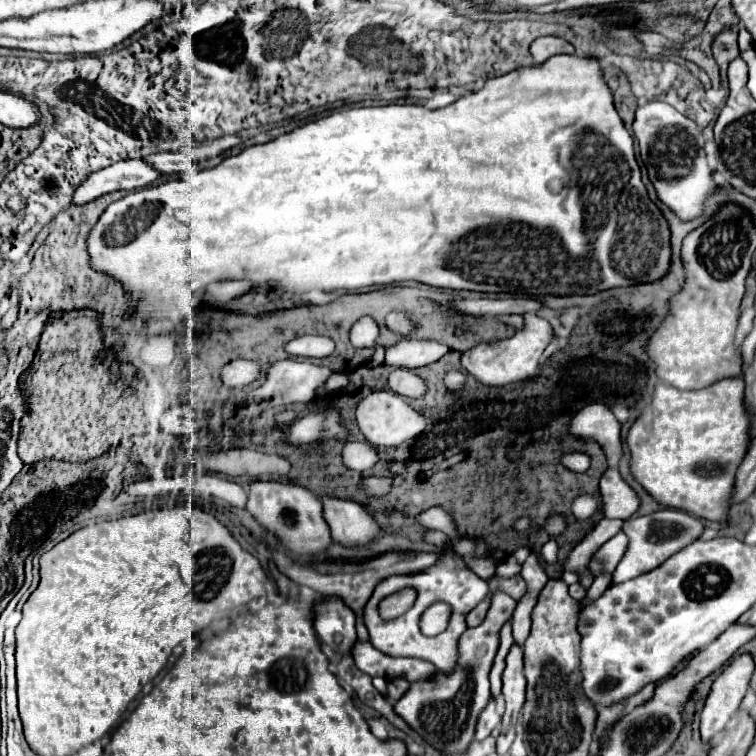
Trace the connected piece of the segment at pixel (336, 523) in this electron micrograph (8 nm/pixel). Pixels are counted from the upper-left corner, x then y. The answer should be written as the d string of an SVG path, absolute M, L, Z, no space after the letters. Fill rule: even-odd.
M321 497L323 517L331 529L331 537L343 545L365 545L381 535L375 519L355 501L339 497Z

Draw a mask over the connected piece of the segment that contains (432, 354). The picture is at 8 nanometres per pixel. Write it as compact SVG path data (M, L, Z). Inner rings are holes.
M401 339L397 345L389 347L385 361L391 367L423 367L439 361L447 351L441 351L443 343L437 341L419 341L419 339Z

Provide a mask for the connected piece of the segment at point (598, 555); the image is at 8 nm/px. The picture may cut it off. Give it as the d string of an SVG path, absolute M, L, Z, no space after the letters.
M617 533L615 537L611 537L609 541L605 541L589 559L589 573L593 577L599 577L603 573L613 575L615 567L619 565L619 561L623 559L623 553L627 551L627 535L625 533Z

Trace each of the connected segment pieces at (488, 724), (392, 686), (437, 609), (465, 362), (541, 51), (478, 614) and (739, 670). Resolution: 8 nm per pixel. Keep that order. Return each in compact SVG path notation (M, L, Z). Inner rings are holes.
M493 697L489 700L487 709L481 713L479 717L479 723L476 725L475 739L484 740L491 735L494 727L500 722L501 718L496 709L497 701ZM485 729L485 731L483 731Z
M395 679L387 682L387 695L389 698L399 700L409 688L409 683L405 679Z
M445 603L431 605L421 617L421 631L423 631L423 635L433 637L433 635L443 633L445 627L447 627L447 621L449 621L449 613L451 613L449 605L445 605Z
M525 313L523 317L521 315L505 315L505 317L499 317L499 319L507 325L513 325L519 331L513 337L493 341L493 343L479 343L479 345L461 353L463 370L473 375L479 383L491 387L503 387L535 375L537 369L539 369L539 359L553 339L553 327L545 319L541 319L533 313ZM523 319L525 319L525 325L523 325Z
M537 37L533 43L531 43L531 55L535 59L535 63L543 63L547 61L549 57L553 55L559 55L559 53L575 53L573 45L563 39L563 37Z
M487 595L487 597L467 615L466 621L468 628L476 627L482 623L489 609L489 605L491 605L491 595Z
M749 653L739 655L729 667L715 679L701 713L701 739L709 743L717 733L725 729L729 719L737 713L745 691L753 675L753 659Z

